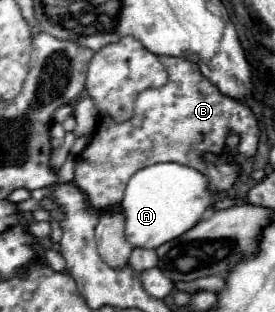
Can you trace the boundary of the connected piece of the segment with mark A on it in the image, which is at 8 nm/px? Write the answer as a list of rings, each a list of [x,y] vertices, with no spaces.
[[[156,163],[156,165],[144,167],[136,175],[132,175],[132,179],[128,181],[126,191],[124,191],[124,199],[120,205],[120,209],[124,211],[124,217],[126,217],[126,239],[134,247],[156,249],[158,245],[164,245],[166,241],[172,241],[172,239],[180,237],[182,233],[186,233],[188,229],[192,229],[202,219],[202,215],[208,209],[212,209],[216,201],[220,201],[224,197],[226,197],[226,191],[208,189],[208,177],[204,177],[200,171],[196,171],[188,165]]]

